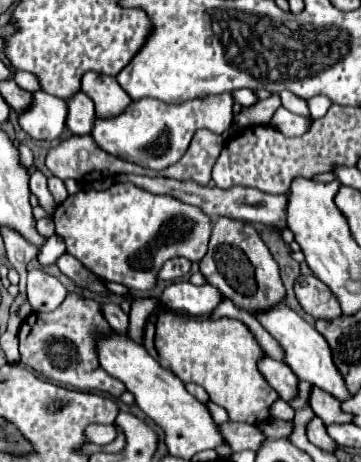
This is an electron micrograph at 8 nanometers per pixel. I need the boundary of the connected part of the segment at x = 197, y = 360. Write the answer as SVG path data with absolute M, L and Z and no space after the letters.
M156 309L152 317L148 317L146 331L144 331L144 347L148 353L168 371L172 371L182 383L196 383L206 389L210 399L224 407L230 415L230 421L244 421L250 425L260 425L262 421L268 421L270 407L278 399L278 393L268 385L264 375L258 371L258 363L264 359L264 351L258 345L252 331L238 319L222 317L222 319L204 319L204 321L186 321L168 309Z

